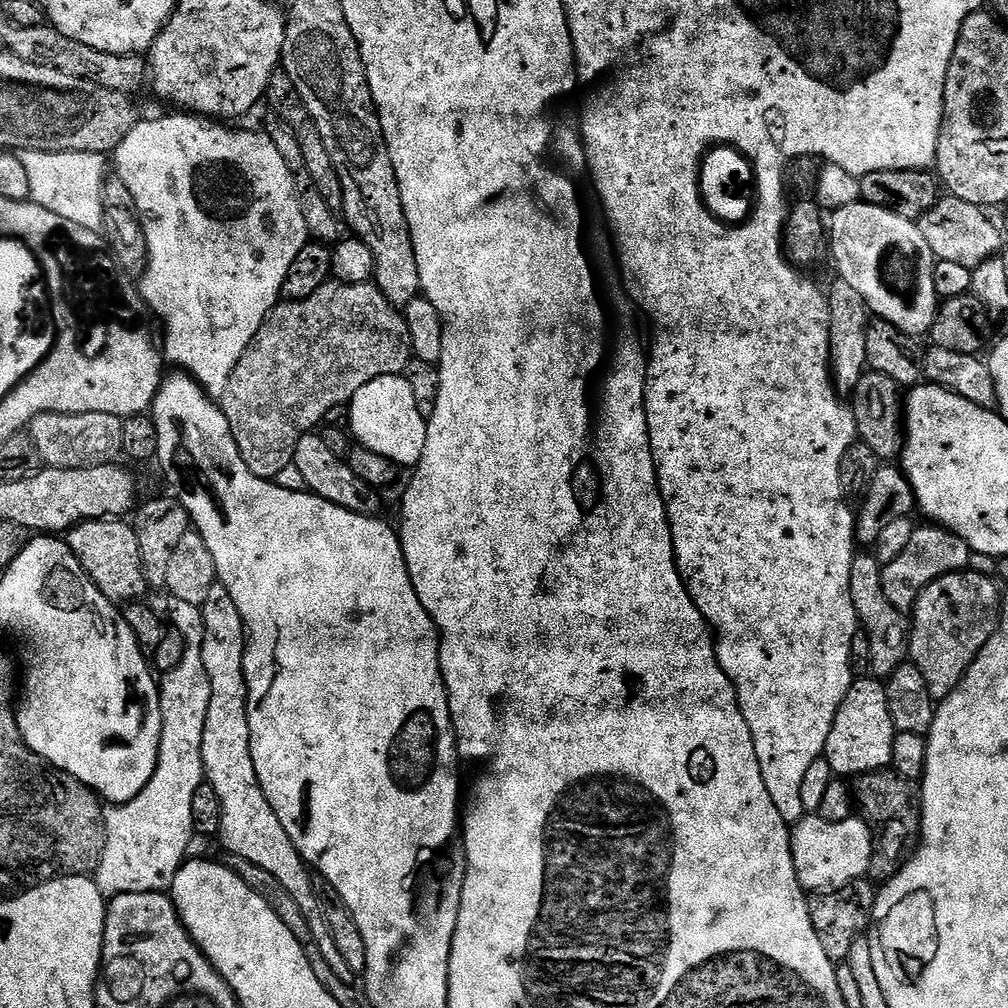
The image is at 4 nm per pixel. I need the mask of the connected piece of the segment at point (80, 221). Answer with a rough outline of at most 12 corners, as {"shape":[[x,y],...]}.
{"shape":[[103,152],[19,153],[31,203],[105,227]]}

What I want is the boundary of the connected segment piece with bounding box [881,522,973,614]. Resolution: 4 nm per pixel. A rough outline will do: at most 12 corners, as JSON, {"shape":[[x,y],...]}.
{"shape":[[921,523],[883,565],[887,601],[911,613],[922,590],[968,568],[968,543]]}

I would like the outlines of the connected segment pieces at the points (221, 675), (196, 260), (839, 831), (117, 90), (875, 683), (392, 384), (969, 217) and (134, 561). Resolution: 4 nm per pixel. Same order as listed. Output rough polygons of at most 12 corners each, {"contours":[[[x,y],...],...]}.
{"contours":[[[215,584],[200,614],[210,678],[206,782],[219,843],[298,902],[330,970],[355,985],[313,873],[250,758],[244,631]],[[141,119],[114,172],[162,356],[218,398],[309,243],[263,131]],[[805,815],[791,829],[805,893],[838,892],[868,876],[866,821]],[[51,26],[5,27],[22,62],[135,97],[143,55],[106,54]],[[853,679],[823,759],[840,778],[892,763],[887,687]],[[403,375],[350,401],[359,447],[415,466],[428,421]],[[945,195],[920,217],[937,260],[973,269],[1000,232],[977,204]],[[85,520],[66,543],[117,606],[150,592],[131,523]]]}

